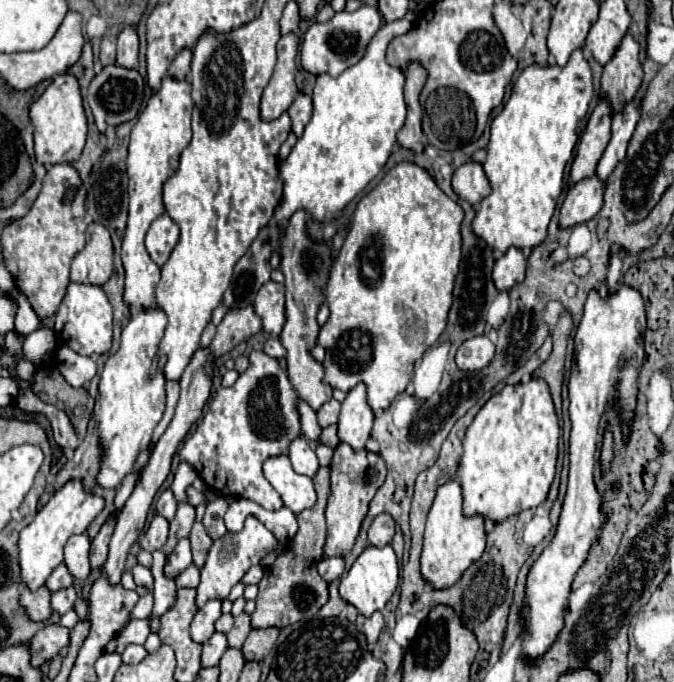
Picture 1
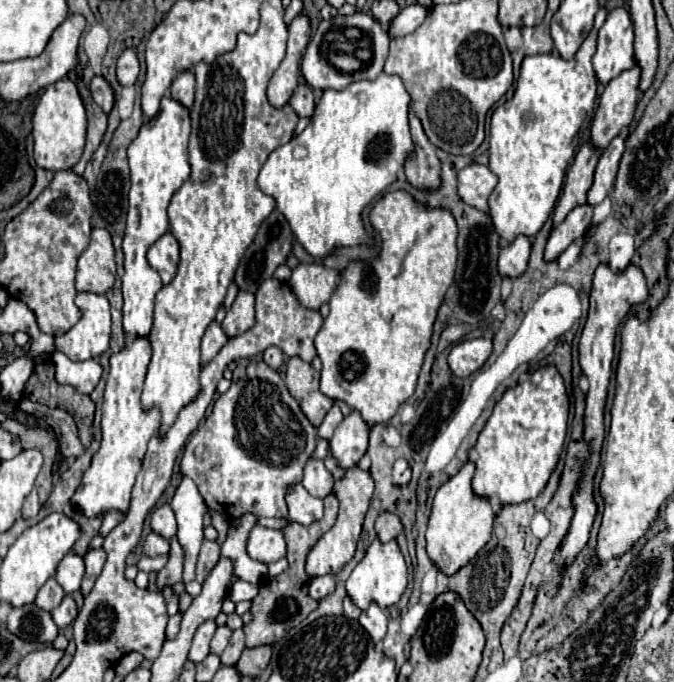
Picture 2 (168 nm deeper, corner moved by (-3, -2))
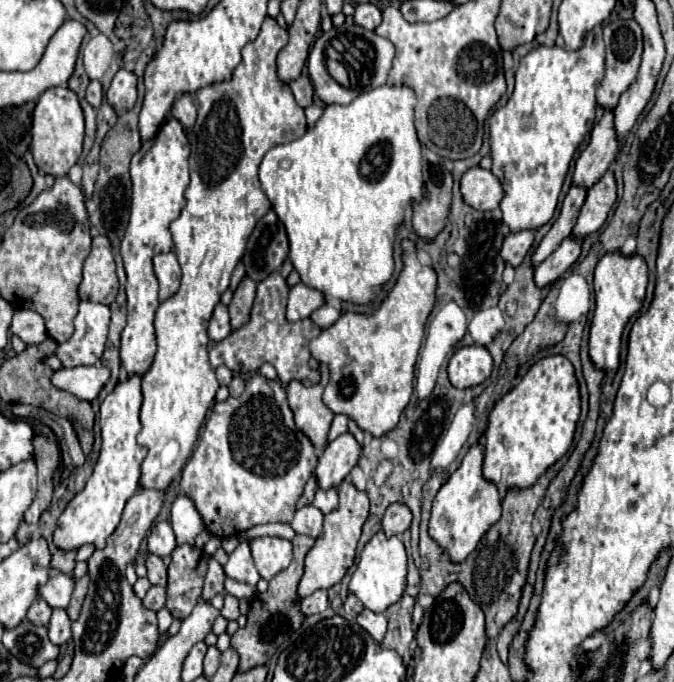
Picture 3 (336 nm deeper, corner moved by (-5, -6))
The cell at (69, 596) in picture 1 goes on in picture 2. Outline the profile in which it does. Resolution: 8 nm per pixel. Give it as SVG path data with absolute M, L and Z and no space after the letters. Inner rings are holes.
M66 595L62 599L62 603L58 607L54 607L54 611L52 611L52 619L60 629L70 625L76 619L76 615L78 615L78 607L76 607L76 601L72 599L72 595Z

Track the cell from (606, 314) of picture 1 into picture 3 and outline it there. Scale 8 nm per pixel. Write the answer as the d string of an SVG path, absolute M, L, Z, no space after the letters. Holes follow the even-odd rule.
M620 251L606 253L594 269L594 293L596 309L590 325L590 357L598 369L604 369L608 375L614 373L620 365L620 343L622 331L632 315L636 315L646 297L648 269L640 255L622 255Z

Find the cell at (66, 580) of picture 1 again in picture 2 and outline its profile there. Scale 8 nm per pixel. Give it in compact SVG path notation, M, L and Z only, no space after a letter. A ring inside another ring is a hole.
M52 577L52 579L48 579L48 581L42 585L42 589L38 591L34 603L36 603L38 607L46 609L46 611L52 611L52 609L62 601L64 595L66 595L66 593L64 593L62 585Z

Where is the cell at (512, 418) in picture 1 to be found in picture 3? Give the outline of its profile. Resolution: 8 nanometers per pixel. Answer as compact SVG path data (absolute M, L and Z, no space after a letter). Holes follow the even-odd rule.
M564 355L538 359L490 413L484 433L484 477L492 483L504 479L508 487L530 487L550 465L566 455L574 441L578 419L580 387L570 359ZM502 471L506 471L506 477Z

